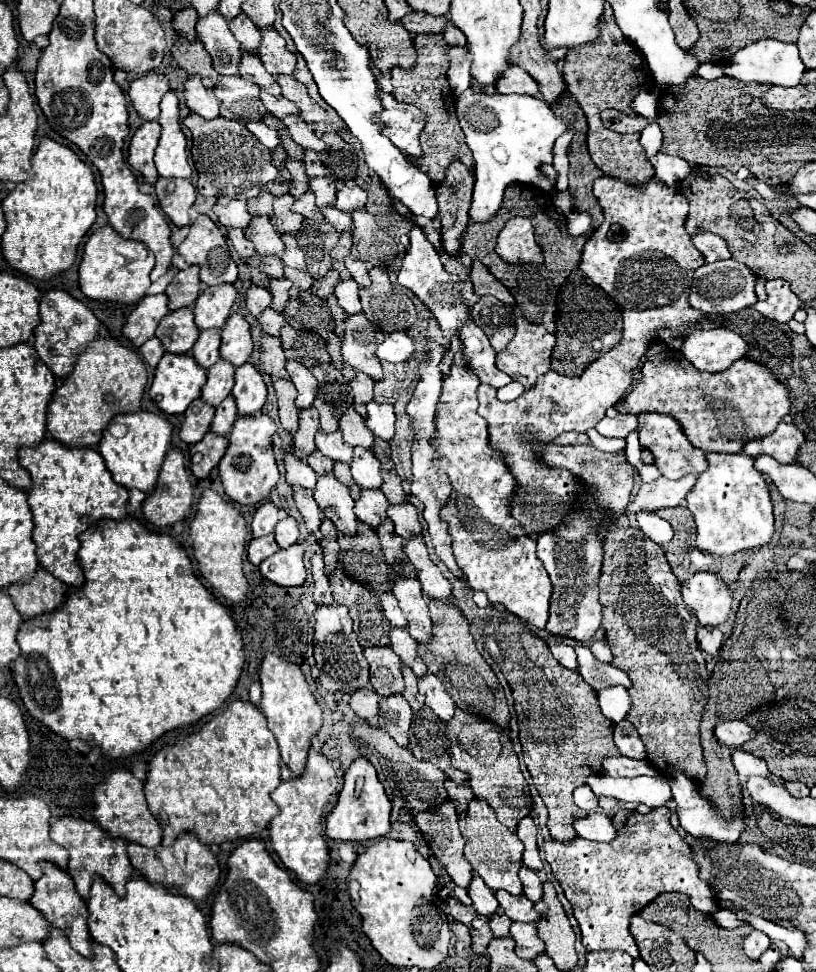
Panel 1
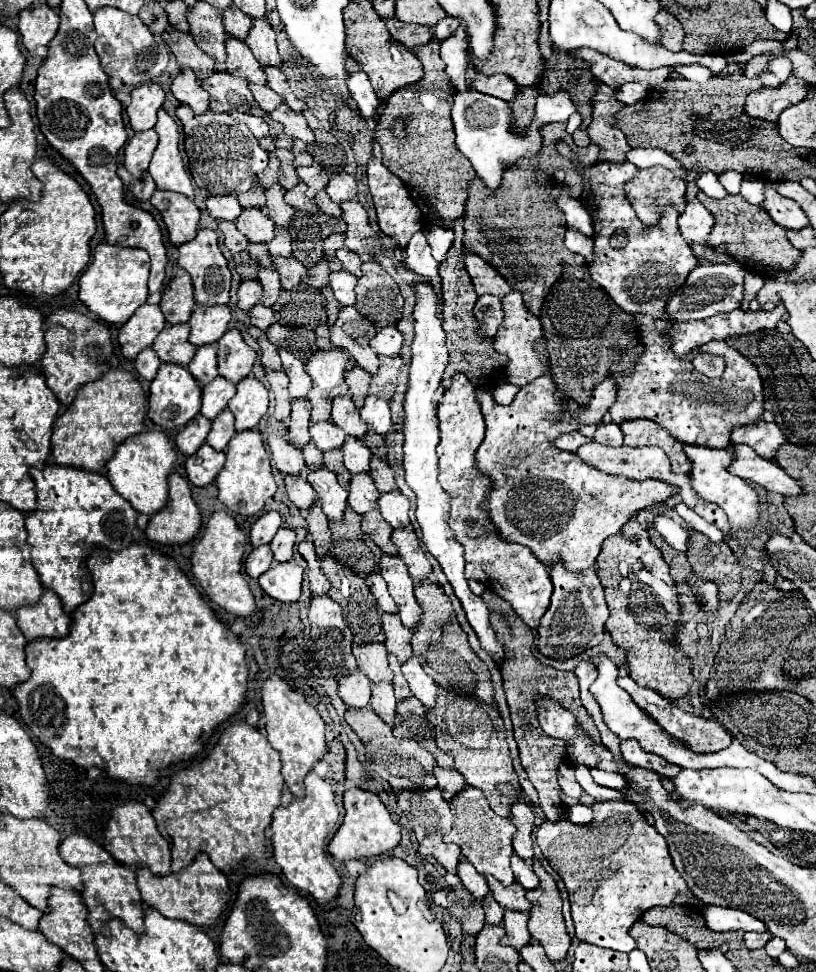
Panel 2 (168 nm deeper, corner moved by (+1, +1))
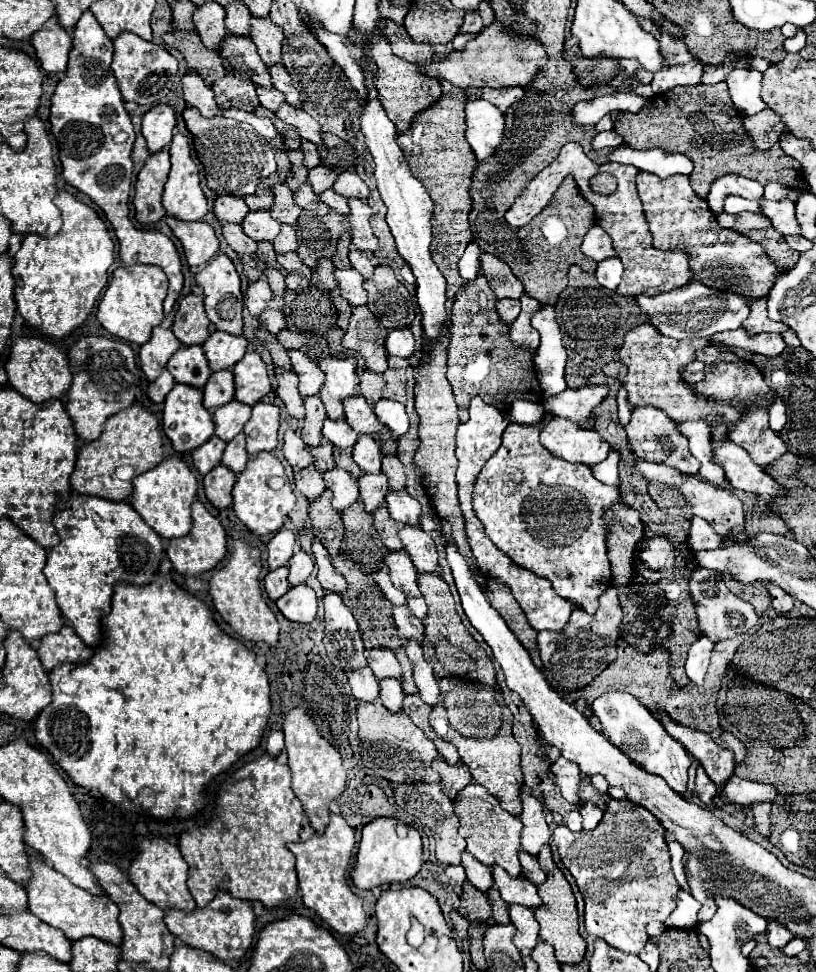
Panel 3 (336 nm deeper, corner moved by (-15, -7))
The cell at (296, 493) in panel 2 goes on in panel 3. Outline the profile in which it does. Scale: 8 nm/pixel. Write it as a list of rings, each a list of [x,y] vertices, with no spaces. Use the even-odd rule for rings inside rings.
[[[312,465],[306,467],[306,469],[300,469],[294,473],[294,483],[296,483],[296,489],[308,499],[308,501],[314,501],[318,499],[322,493],[324,493],[324,481],[322,481],[322,473],[318,473]]]

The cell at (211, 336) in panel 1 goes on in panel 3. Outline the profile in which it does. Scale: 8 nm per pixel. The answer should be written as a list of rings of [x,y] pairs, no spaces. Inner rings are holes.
[[[230,369],[214,371],[204,385],[204,407],[214,409],[234,399],[234,375]]]

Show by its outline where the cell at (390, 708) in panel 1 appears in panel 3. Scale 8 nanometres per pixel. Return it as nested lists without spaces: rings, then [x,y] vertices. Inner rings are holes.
[[[382,679],[380,681],[380,699],[390,713],[400,713],[402,701],[404,701],[404,691],[400,685],[400,679]]]

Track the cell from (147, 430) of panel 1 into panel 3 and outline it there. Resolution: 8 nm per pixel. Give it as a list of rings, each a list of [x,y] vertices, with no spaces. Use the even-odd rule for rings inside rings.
[[[176,455],[166,457],[156,467],[134,477],[132,485],[134,485],[132,497],[130,497],[132,507],[144,517],[144,521],[160,537],[172,539],[172,537],[182,537],[182,535],[188,533],[188,529],[192,527],[190,505],[196,499],[198,481],[196,481],[196,475],[190,471],[190,467],[180,457],[176,457]]]

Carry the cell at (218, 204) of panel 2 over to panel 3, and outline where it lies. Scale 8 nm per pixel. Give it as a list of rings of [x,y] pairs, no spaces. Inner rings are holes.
[[[220,195],[214,201],[214,215],[218,217],[218,221],[240,223],[248,215],[248,211],[248,205],[238,195]]]

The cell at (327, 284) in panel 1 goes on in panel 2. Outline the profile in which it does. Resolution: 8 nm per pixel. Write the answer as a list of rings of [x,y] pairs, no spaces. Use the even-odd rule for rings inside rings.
[[[320,259],[316,265],[308,267],[306,275],[304,275],[304,283],[316,287],[316,289],[322,289],[328,285],[328,261],[326,259]]]

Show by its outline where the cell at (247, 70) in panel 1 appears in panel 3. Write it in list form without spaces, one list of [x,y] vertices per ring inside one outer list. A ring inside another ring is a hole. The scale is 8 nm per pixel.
[[[226,35],[220,55],[224,59],[226,73],[252,81],[264,89],[274,87],[272,79],[268,77],[268,67],[264,65],[264,61],[260,61],[260,55],[256,53],[256,45],[252,45],[252,39],[248,35],[242,37]]]

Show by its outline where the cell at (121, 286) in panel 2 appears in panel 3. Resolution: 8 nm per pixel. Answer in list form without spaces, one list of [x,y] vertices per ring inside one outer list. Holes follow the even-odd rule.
[[[140,263],[128,267],[122,265],[112,273],[112,281],[98,303],[96,319],[114,337],[120,337],[128,343],[142,345],[150,339],[152,329],[160,325],[164,319],[162,301],[166,297],[166,287],[168,287],[168,279],[160,267],[140,265]]]

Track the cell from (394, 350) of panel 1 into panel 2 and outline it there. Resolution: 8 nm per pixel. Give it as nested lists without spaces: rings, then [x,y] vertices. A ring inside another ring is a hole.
[[[382,327],[376,329],[376,337],[370,341],[370,347],[378,353],[378,355],[388,355],[388,357],[396,357],[400,347],[402,347],[402,333],[396,327]]]

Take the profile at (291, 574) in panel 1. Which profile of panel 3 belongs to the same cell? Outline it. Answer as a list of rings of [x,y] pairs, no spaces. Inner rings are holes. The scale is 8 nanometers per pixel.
[[[294,585],[288,589],[284,597],[276,601],[276,607],[282,611],[284,617],[298,623],[310,623],[316,617],[318,599],[310,585]]]

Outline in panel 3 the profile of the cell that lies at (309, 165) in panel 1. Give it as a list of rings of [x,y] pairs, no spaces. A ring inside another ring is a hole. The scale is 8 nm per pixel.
[[[302,139],[302,153],[304,153],[304,165],[306,165],[308,169],[320,165],[320,155],[318,155],[318,149],[316,149],[314,143]]]

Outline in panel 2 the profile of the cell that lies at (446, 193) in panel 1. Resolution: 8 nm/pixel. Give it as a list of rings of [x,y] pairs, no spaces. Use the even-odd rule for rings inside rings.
[[[456,219],[452,231],[456,233],[456,241],[452,245],[452,253],[448,253],[448,261],[440,265],[440,277],[442,277],[442,329],[446,331],[446,347],[448,347],[448,367],[442,375],[442,387],[448,389],[450,381],[456,373],[464,373],[474,387],[496,387],[494,381],[500,373],[504,375],[504,369],[508,365],[508,357],[502,357],[496,353],[492,339],[478,333],[480,323],[476,321],[472,309],[478,299],[474,285],[470,281],[468,271],[464,269],[464,251],[462,251],[462,223],[464,219]]]

